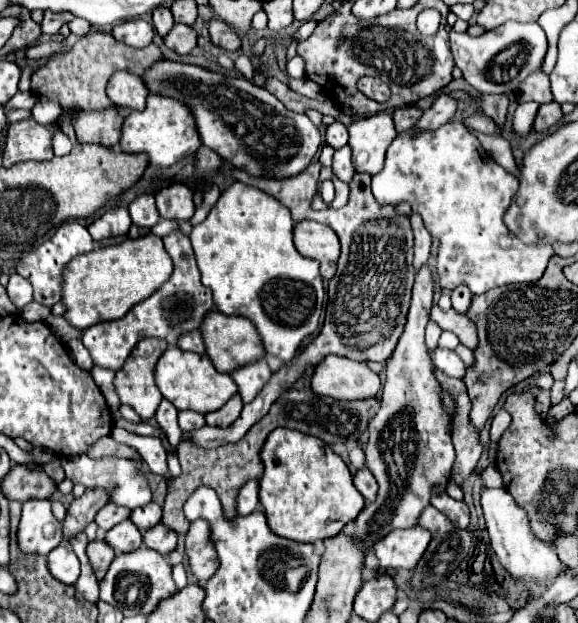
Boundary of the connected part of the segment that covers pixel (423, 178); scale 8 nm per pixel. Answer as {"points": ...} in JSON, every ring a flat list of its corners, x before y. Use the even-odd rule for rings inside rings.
{"points":[[447,122,437,130,407,130,397,134,391,142,385,158,385,168,373,176,373,196,381,204,397,206,409,202,411,210,423,218,425,228,439,240,437,254,437,278,439,286,453,290,459,284,467,284,473,294,483,294,491,288,515,282,535,282,543,276,553,248,549,244,523,244,503,222,513,196,517,194,519,180,505,172,495,160,481,156,481,144,475,134,463,128,461,122]]}

